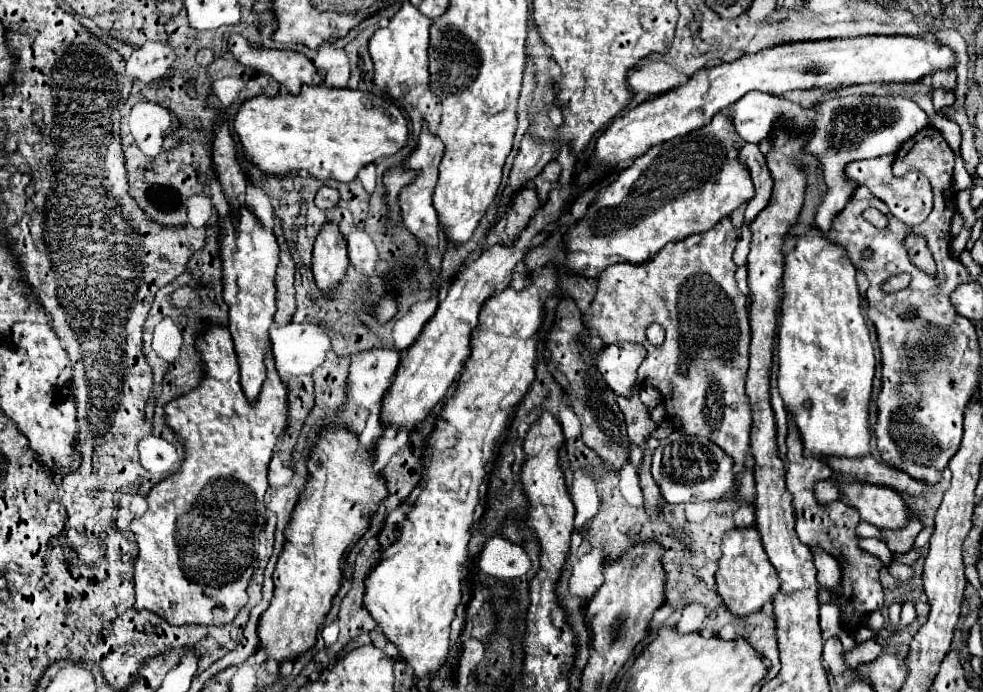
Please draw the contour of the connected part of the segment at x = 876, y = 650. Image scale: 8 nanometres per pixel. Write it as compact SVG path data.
M871 638L871 640L863 642L863 644L857 644L851 652L845 652L843 658L845 658L845 664L847 664L847 666L855 668L855 666L859 666L859 662L875 660L875 658L881 654L881 650L883 650L883 648Z

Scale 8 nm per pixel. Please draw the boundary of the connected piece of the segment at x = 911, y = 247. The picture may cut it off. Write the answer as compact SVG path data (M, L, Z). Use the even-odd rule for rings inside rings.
M909 236L905 240L907 244L907 250L909 250L909 256L911 256L911 262L925 270L929 276L936 276L936 264L933 260L932 254L927 247L927 242L923 236Z

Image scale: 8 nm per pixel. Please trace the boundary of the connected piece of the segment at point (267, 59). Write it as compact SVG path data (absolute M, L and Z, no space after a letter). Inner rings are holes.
M241 34L229 36L229 50L243 66L249 66L263 74L273 76L285 88L285 92L299 94L303 84L309 84L309 86L321 84L321 78L313 62L301 52L255 48Z

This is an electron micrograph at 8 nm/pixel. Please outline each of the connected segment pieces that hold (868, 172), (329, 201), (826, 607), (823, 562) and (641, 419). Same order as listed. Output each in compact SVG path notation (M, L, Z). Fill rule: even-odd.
M885 154L885 156L877 156L877 158L871 158L871 160L855 160L855 162L849 162L845 166L845 174L853 180L857 180L859 184L865 184L873 190L873 194L877 198L881 198L887 206L889 206L889 212L899 218L901 222L909 224L909 226L915 226L919 222L923 222L931 208L933 208L933 192L931 192L931 186L927 182L927 178L919 172L909 171L903 176L903 178L895 178L891 174L891 166L893 166L893 154Z
M323 186L317 196L315 196L315 204L321 208L321 210L329 210L329 208L335 208L339 202L339 192L333 190L333 188L327 188Z
M821 604L821 630L823 630L823 640L833 637L844 639L842 642L844 651L856 645L853 635L839 626L839 608L835 604Z
M813 550L813 554L815 554L815 564L817 564L817 582L819 582L819 586L829 590L829 592L837 592L839 578L841 578L839 562L823 550Z
M633 388L629 398L619 396L619 408L621 408L623 414L625 414L627 432L629 432L631 442L633 442L635 446L643 446L645 438L655 430L657 424L651 422L649 410L641 404L641 400L639 400L639 390Z

